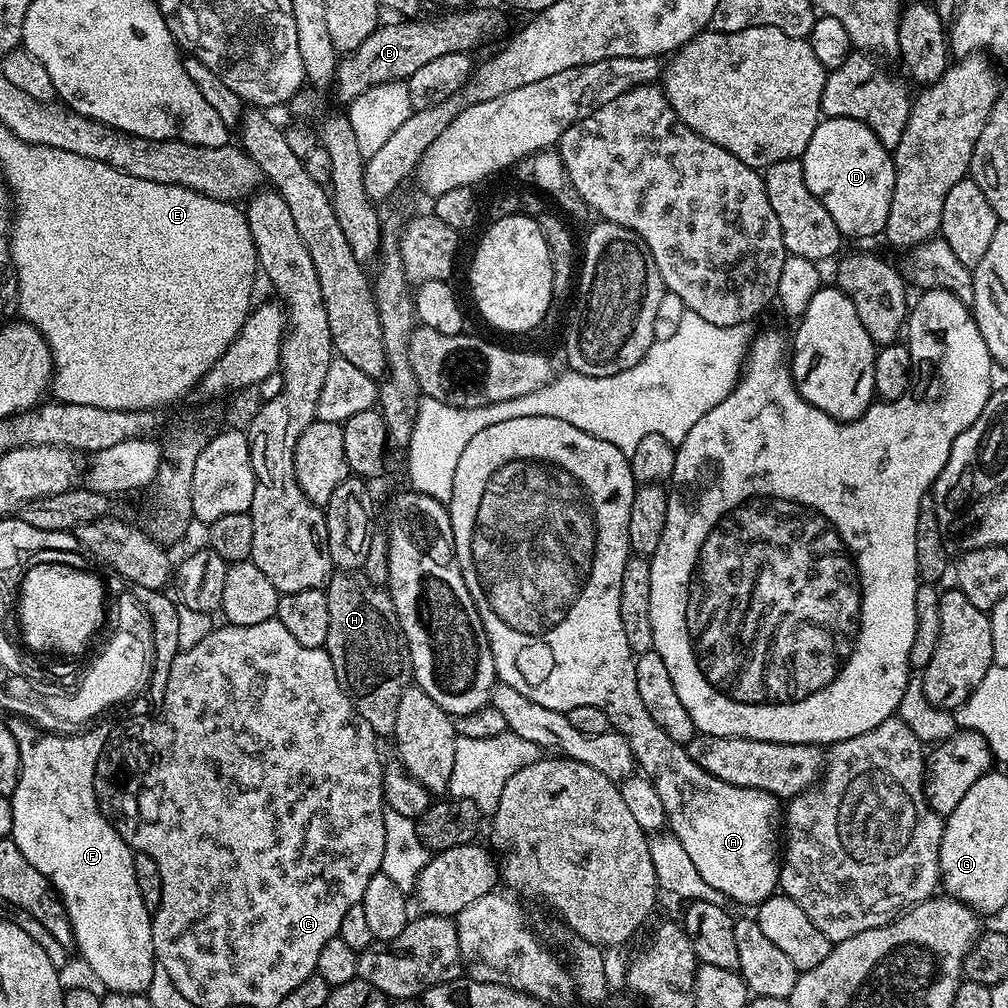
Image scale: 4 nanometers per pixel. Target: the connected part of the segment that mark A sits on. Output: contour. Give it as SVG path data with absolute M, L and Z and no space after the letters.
M510 418L510 422L498 422L494 426L486 426L470 442L466 442L466 450L458 460L458 470L454 470L454 490L446 502L452 527L452 541L456 547L456 563L460 565L460 573L466 582L466 590L470 590L470 598L474 598L474 606L482 618L482 626L488 635L488 645L494 658L496 675L499 683L514 686L518 694L526 694L530 702L538 702L538 706L550 706L550 710L567 713L574 706L598 706L604 710L606 718L610 718L612 728L621 732L630 742L635 763L639 771L648 777L648 781L658 790L658 798L662 798L664 818L671 835L682 842L682 850L690 854L694 862L694 870L702 874L714 890L722 890L722 894L736 904L752 904L758 906L766 898L770 898L780 882L780 865L778 859L778 833L782 828L782 804L777 797L768 792L730 786L730 782L722 782L722 778L714 778L714 774L706 774L702 766L698 766L690 757L685 745L674 742L674 738L666 738L663 730L658 730L658 722L650 718L646 706L642 706L642 698L638 698L638 682L636 681L636 656L630 650L630 642L626 642L626 633L622 630L622 614L620 599L622 598L622 570L626 570L626 562L630 558L628 546L628 527L630 526L630 506L634 502L634 494L638 483L631 474L629 457L618 446L606 442L602 438L594 438L586 434L586 430L578 430L578 426L570 426L570 422L562 422L562 418Z

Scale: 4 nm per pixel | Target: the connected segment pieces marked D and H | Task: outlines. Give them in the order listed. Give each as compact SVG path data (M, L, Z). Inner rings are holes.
M824 118L814 130L810 142L806 146L803 157L806 186L810 186L810 194L826 206L830 218L834 218L834 226L838 226L841 237L857 236L864 240L867 236L879 237L886 226L886 218L890 214L890 198L894 198L894 178L896 162L893 153L878 142L878 138L862 122L850 118Z
M337 571L326 585L330 602L330 634L324 648L334 662L338 686L366 718L377 737L392 736L398 702L410 684L410 661L391 595L370 582L363 571Z

